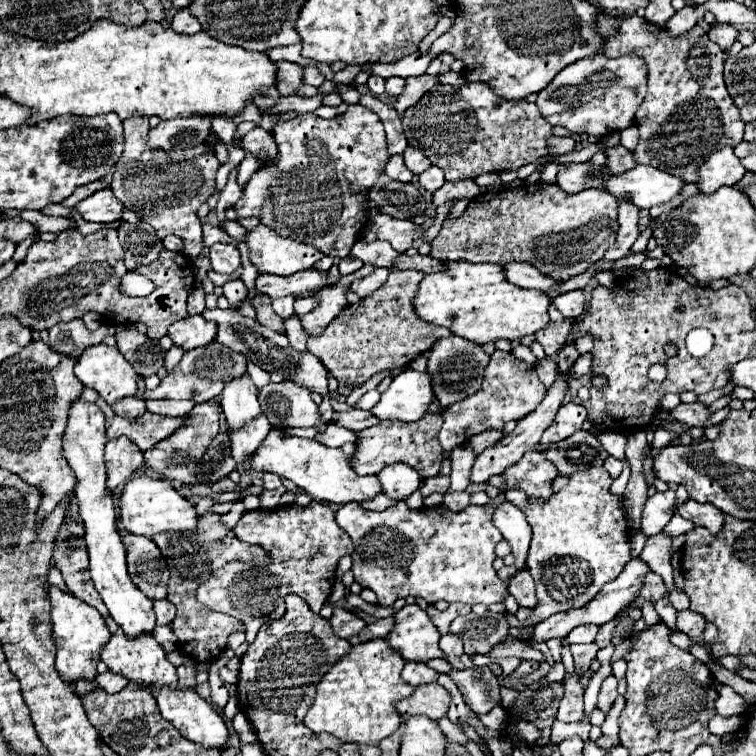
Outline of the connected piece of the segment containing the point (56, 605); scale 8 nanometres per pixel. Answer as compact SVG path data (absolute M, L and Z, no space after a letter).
M48 586L50 602L52 602L52 622L54 622L54 642L58 646L56 654L56 670L68 682L74 684L78 680L94 680L98 676L96 664L100 662L100 650L110 640L110 630L94 606L78 600L72 594L66 594L54 586Z

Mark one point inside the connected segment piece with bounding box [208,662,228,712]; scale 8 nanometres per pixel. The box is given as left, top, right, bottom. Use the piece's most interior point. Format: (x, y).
(219, 697)

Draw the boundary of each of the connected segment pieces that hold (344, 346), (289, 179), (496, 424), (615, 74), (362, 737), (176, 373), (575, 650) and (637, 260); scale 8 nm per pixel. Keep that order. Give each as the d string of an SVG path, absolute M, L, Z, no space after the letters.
M390 272L388 282L382 288L362 298L358 304L346 306L322 336L308 338L308 350L338 378L340 394L348 396L352 388L364 384L382 370L408 366L416 356L430 350L436 340L452 334L450 330L432 326L416 316L412 298L420 280L420 272Z
M352 104L348 106L348 110L340 116L336 116L334 120L322 120L322 118L316 118L314 114L302 114L290 122L282 122L274 128L274 138L276 138L276 144L278 144L278 156L274 160L272 166L260 166L254 176L248 180L246 188L244 188L244 194L242 194L242 200L238 200L234 204L234 210L238 216L256 216L264 226L272 228L274 232L278 232L280 236L284 238L292 238L292 240L298 240L298 242L304 242L304 244L310 244L314 246L316 250L320 250L322 254L326 256L332 256L332 258L346 258L350 254L350 248L360 240L360 234L364 230L364 226L368 224L368 218L364 216L364 198L362 194L368 192L374 182L378 180L378 176L384 172L384 166L386 166L386 160L390 158L388 152L386 152L386 136L382 132L382 122L378 120L378 116L374 112L370 112L368 108L360 106L360 104Z
M496 350L492 354L492 360L486 368L486 380L482 382L482 392L476 392L474 396L462 400L460 404L452 404L444 410L444 426L440 430L440 446L450 452L458 444L468 442L474 434L498 428L502 430L506 422L510 420L522 420L526 414L534 412L534 408L542 402L546 394L546 388L542 382L538 382L538 374L534 366L528 368L528 364L516 360L510 352Z
M598 52L578 64L566 66L540 94L536 106L552 126L564 126L572 134L604 138L634 124L634 114L646 96L646 62L634 54L608 58Z
M382 638L352 646L316 686L316 700L304 718L304 726L312 732L328 732L354 744L378 744L400 726L400 714L394 708L394 702L414 692L414 686L400 676L402 668L404 660L398 658Z
M210 342L208 346L202 348L194 348L190 352L186 352L180 360L180 364L168 372L168 376L154 388L154 390L146 390L142 394L138 394L138 398L142 400L192 400L196 404L200 402L208 402L216 396L220 396L222 388L226 386L226 382L230 382L232 378L238 378L246 372L246 356L238 354L238 352L230 352L230 350L222 350L222 346L218 342Z
M570 644L572 656L574 656L574 666L576 666L576 674L586 674L590 670L590 662L596 658L596 644Z
M631 251L628 254L616 261L612 266L612 271L617 270L618 268L626 267L634 267L634 266L641 266L641 264L646 260L645 252L639 254L633 254Z

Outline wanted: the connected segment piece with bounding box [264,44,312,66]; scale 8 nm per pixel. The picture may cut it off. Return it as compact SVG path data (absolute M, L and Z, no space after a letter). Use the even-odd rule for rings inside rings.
M292 44L292 46L282 46L282 48L270 48L270 50L264 50L264 52L266 52L268 58L272 58L272 62L288 60L288 62L296 62L300 66L312 64L312 60L306 60L304 56L300 56L300 50L302 50L300 44Z

